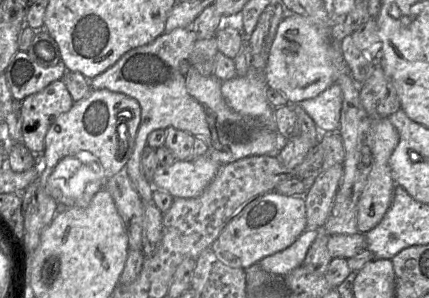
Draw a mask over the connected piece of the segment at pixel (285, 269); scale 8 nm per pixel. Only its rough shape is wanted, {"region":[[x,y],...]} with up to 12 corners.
{"region":[[306,229],[289,247],[259,261],[270,275],[303,264],[319,231]]}

